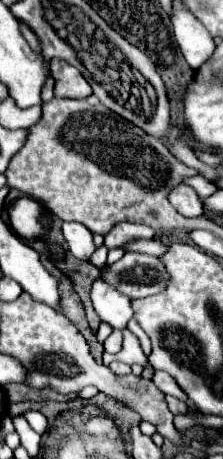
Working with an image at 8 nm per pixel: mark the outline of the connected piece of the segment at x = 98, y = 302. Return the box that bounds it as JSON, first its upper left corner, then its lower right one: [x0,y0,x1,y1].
[90,276,134,330]

